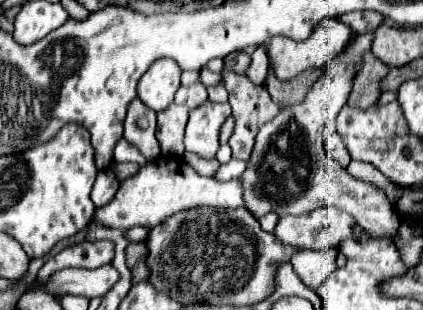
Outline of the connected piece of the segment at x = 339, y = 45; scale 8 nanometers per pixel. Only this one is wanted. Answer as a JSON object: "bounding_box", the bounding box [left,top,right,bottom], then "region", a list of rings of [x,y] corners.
{"bounding_box":[266,18,354,80],"region":[[[326,18],[324,22],[320,22],[314,30],[314,34],[308,40],[296,42],[292,38],[282,38],[282,36],[274,36],[266,48],[268,48],[268,56],[270,62],[274,64],[274,72],[280,80],[290,80],[296,74],[300,74],[306,68],[322,68],[328,62],[332,62],[334,58],[338,58],[338,54],[342,50],[346,50],[346,46],[350,44],[350,40],[354,38],[354,32],[350,30],[350,26],[346,26],[344,22],[340,22],[338,18]]]}

